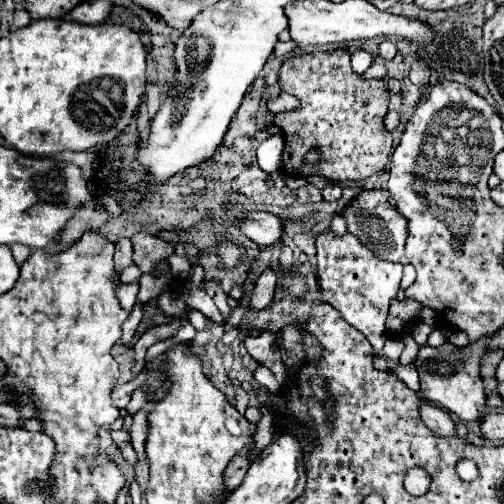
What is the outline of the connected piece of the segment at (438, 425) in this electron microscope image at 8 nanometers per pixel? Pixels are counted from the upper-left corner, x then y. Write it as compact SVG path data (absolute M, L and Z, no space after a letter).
M421 399L421 419L437 437L443 437L443 439L457 437L457 427L455 427L455 421L451 419L451 415L447 411L439 409L437 405L427 403L425 399Z

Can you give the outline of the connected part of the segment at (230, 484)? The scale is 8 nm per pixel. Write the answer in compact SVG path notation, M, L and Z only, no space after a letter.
M243 451L243 455L239 455L239 459L233 459L233 461L227 465L225 479L227 479L227 491L229 492L236 489L243 479L245 479L245 475L247 475L247 469L249 469L247 453L249 453L249 451Z

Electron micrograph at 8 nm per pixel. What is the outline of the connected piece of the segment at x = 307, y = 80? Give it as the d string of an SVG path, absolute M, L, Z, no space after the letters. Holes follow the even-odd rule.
M337 49L331 53L309 53L301 57L291 57L283 63L279 73L279 83L285 93L295 95L301 105L295 111L285 111L275 115L275 123L285 131L285 153L283 153L283 171L287 175L325 175L333 181L363 181L385 169L393 139L385 129L383 117L389 109L389 91L383 81L363 81L353 73L349 65L347 49ZM317 147L321 151L321 163L311 169L303 169L303 157L309 149Z

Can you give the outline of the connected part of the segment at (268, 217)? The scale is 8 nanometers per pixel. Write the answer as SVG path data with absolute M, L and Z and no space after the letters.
M261 211L249 213L241 227L243 233L261 247L277 243L285 233L285 221L281 217L271 213L261 213Z

